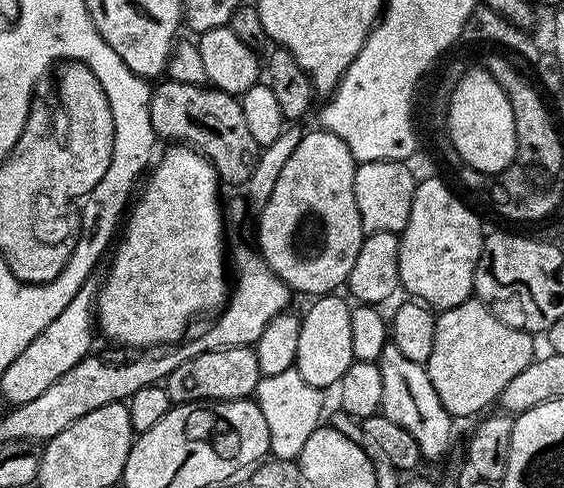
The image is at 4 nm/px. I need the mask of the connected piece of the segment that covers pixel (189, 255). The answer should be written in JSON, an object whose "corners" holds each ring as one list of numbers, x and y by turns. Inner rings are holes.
{"corners":[[166,148,169,149,162,154,161,161,159,156,152,165,144,181,145,189,144,184,140,189,141,197,139,192,124,217,119,239,111,252,113,261,109,264,109,273,97,294,95,324,100,335,102,332,107,339,133,348,129,350,159,348,178,343,186,335,185,327,192,316,197,316,200,312,216,313,227,299,227,241,223,223,223,200,217,197,217,172,208,158,196,148]]}

